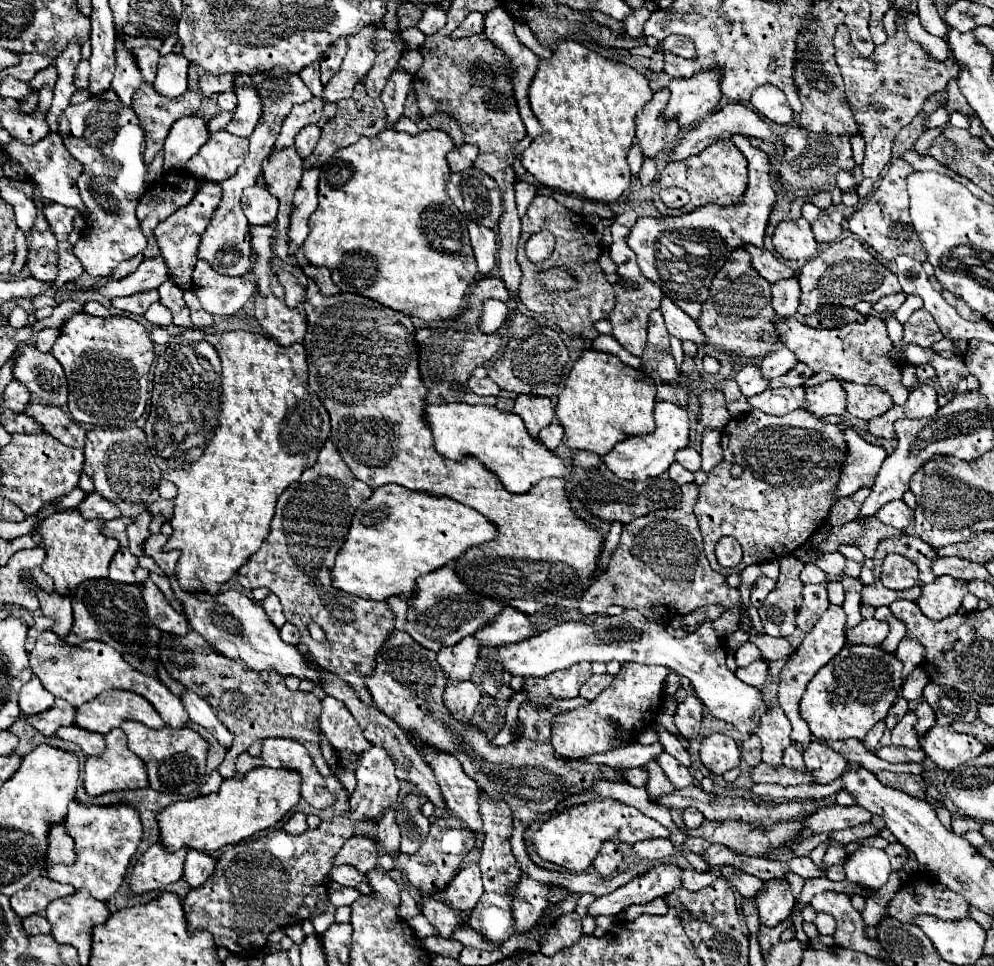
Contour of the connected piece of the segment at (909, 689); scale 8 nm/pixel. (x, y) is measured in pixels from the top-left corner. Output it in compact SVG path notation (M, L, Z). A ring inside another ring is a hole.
M916 666L908 676L906 676L906 682L902 686L902 696L908 698L908 702L914 702L922 696L922 690L924 686L928 684L928 674L924 674L922 666Z

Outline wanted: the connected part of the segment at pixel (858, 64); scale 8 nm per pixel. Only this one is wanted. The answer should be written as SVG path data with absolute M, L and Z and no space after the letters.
M902 16L896 18L898 34L894 38L888 38L882 46L876 46L874 54L870 58L864 58L856 52L856 48L850 42L850 34L846 26L838 26L834 36L834 48L836 48L836 62L840 66L844 84L846 84L846 98L852 106L854 118L860 124L862 138L866 140L866 156L862 162L862 174L864 180L858 186L860 200L866 200L872 182L876 182L882 174L882 170L890 164L890 148L892 140L896 138L898 130L912 122L912 118L922 110L926 98L932 92L940 92L946 88L950 78L958 76L958 68L946 68L942 62L936 62L930 58L922 46L912 42L906 32L902 30Z

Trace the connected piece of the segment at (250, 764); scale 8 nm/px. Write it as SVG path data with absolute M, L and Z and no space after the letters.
M248 752L240 754L240 756L238 756L238 760L236 760L236 768L238 768L238 772L240 772L240 774L244 774L244 772L248 772L248 770L256 768L256 766L262 766L262 760L252 758Z

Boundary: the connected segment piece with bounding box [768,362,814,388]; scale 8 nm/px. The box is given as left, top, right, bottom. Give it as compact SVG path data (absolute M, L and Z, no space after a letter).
M798 362L788 374L784 374L784 376L772 380L768 388L782 388L782 386L790 386L790 388L792 388L792 386L804 386L804 382L806 382L812 374L814 374L812 368L808 368L806 364L800 364L800 362Z

